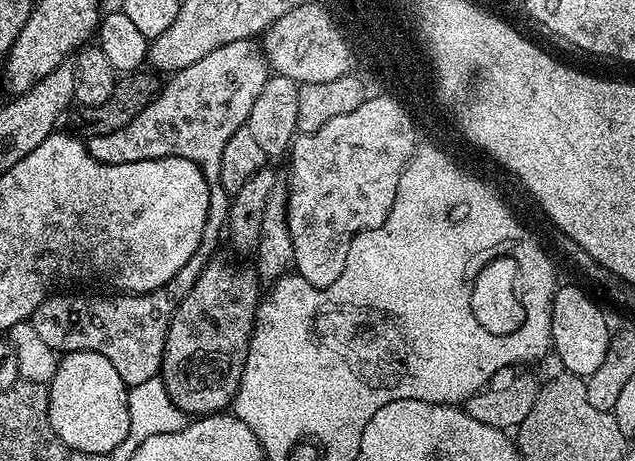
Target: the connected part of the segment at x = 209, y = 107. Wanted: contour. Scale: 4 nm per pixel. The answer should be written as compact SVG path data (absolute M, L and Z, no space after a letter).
M252 40L227 43L199 63L172 74L159 92L127 127L111 135L88 138L89 154L108 165L160 157L186 157L202 167L220 161L227 139L248 122L259 91L271 76L265 54Z

